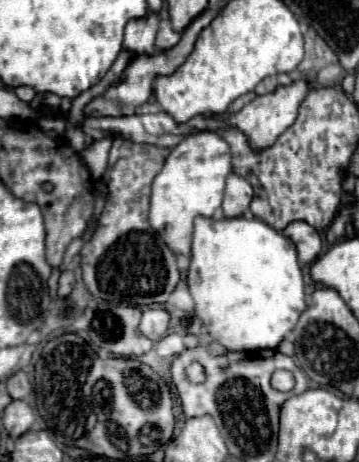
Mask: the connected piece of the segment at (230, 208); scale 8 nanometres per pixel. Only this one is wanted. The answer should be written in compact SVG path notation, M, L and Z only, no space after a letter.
M231 173L227 177L227 187L225 187L225 199L221 205L223 217L241 217L243 211L249 207L253 199L253 189L251 185L237 173Z

